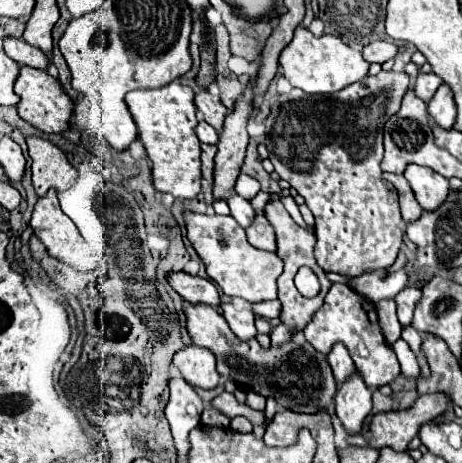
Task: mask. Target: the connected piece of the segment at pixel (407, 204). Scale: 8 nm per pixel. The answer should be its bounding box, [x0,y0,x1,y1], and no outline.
[384,173,422,223]

